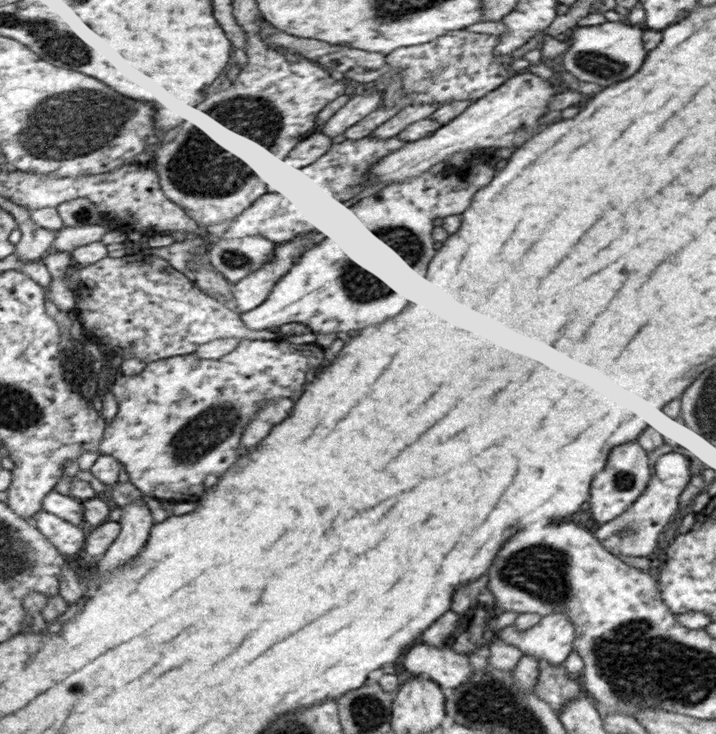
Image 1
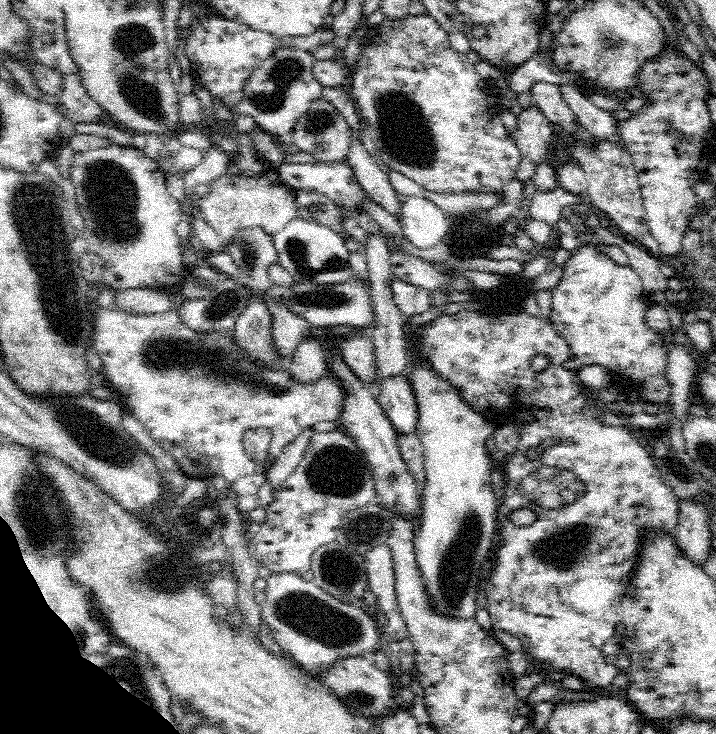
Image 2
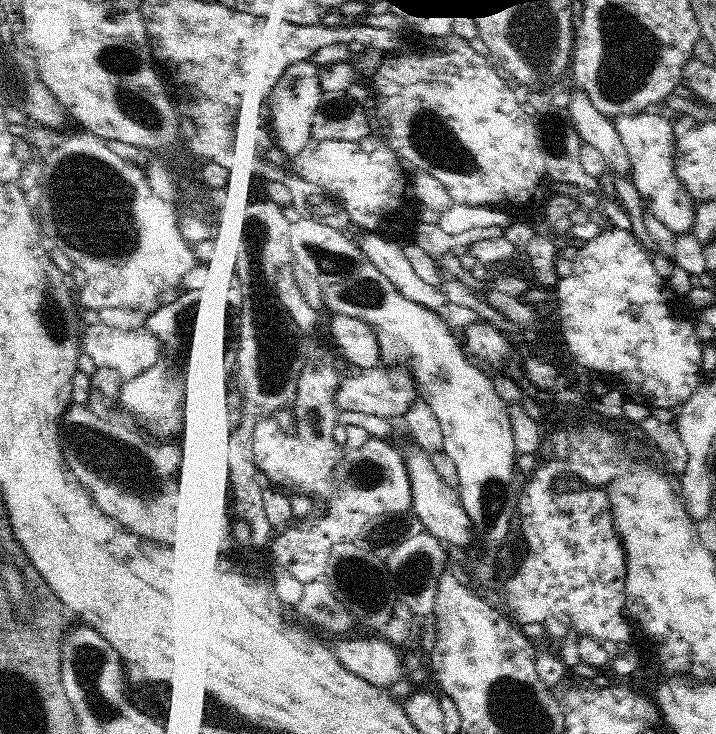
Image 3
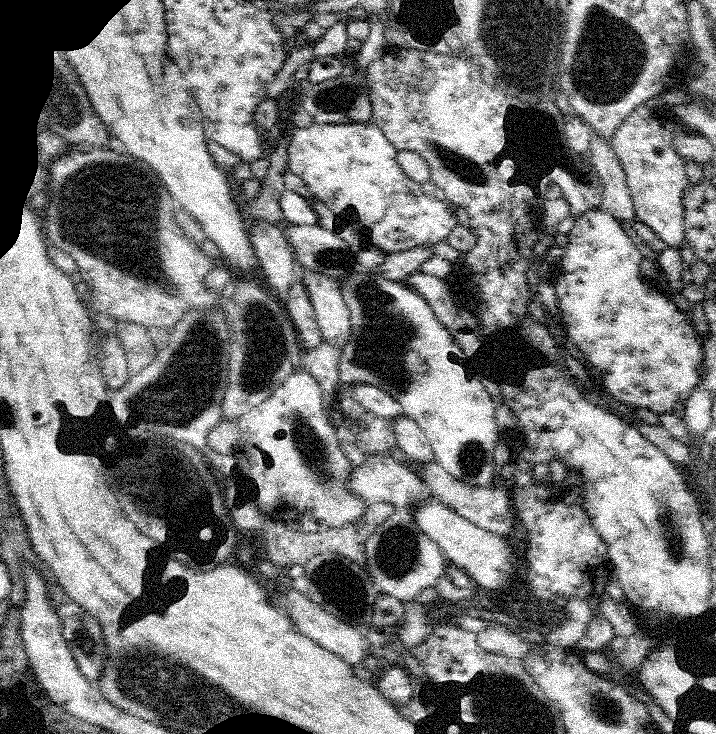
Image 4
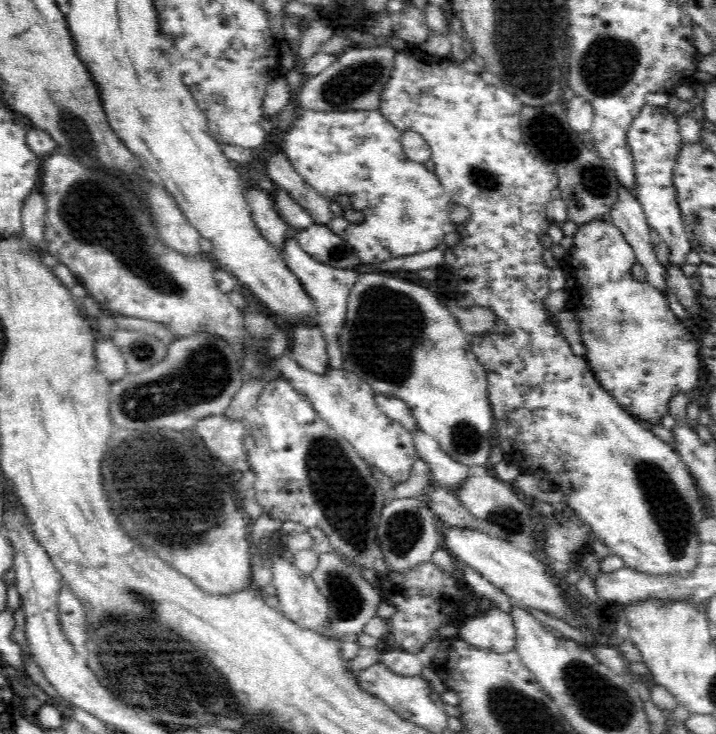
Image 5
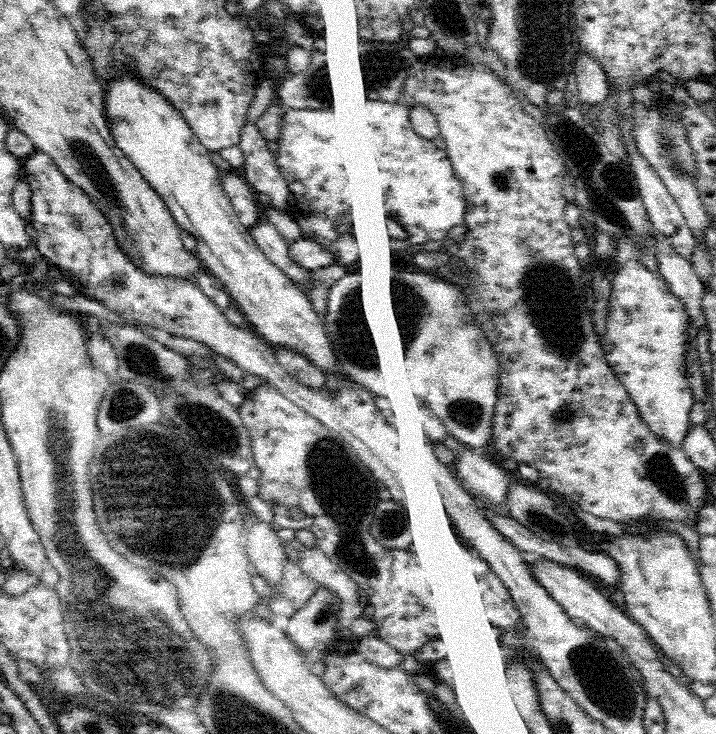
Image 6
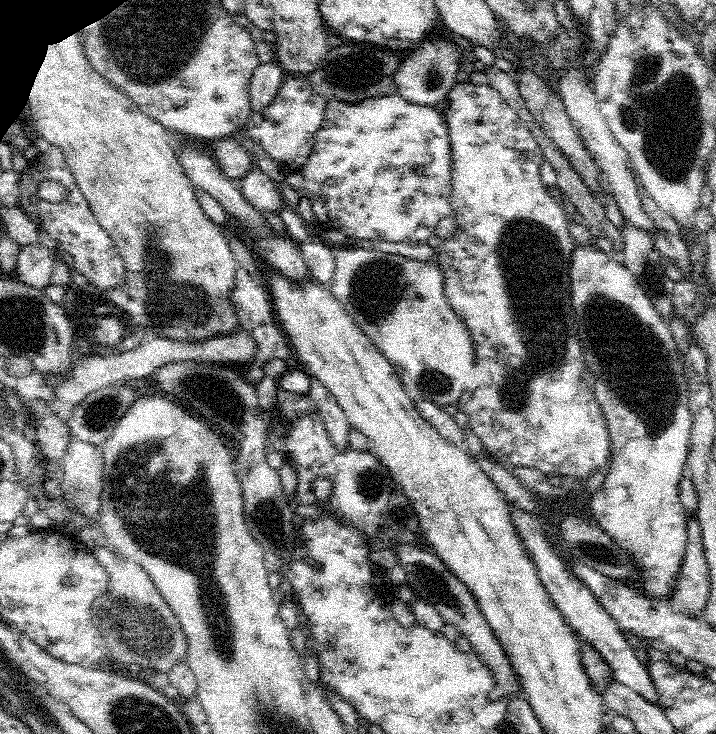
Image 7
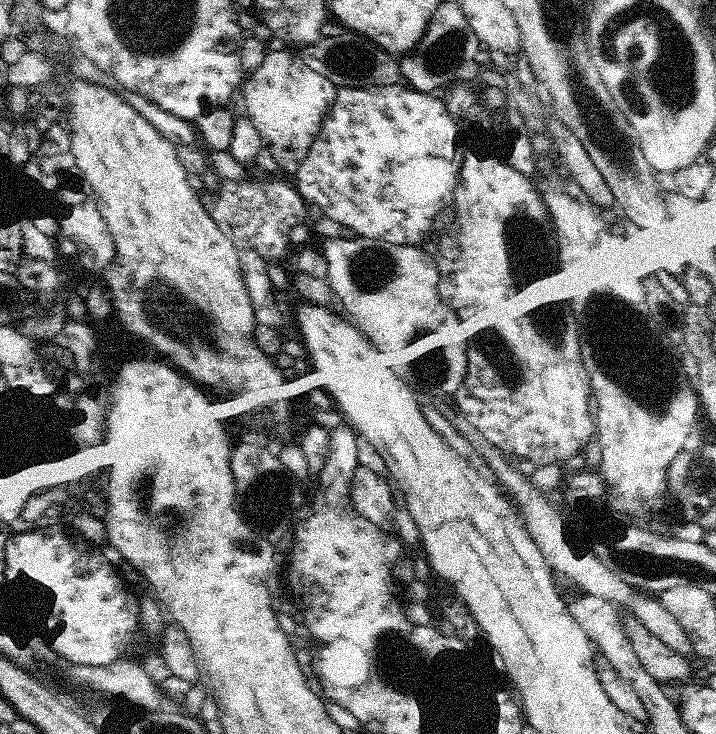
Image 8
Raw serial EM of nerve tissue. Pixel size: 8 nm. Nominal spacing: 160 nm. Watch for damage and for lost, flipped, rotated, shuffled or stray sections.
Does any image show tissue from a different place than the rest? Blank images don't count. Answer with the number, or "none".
1

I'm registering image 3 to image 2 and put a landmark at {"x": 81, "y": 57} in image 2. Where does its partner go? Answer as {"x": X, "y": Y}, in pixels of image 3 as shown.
{"x": 45, "y": 52}

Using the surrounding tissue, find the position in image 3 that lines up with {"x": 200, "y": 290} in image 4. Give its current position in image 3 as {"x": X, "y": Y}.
{"x": 189, "y": 288}

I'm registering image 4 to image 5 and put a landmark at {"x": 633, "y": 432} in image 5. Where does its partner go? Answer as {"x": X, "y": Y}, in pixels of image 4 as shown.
{"x": 633, "y": 432}

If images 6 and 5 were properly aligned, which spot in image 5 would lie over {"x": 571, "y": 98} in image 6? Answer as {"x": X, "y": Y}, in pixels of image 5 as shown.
{"x": 563, "y": 100}

